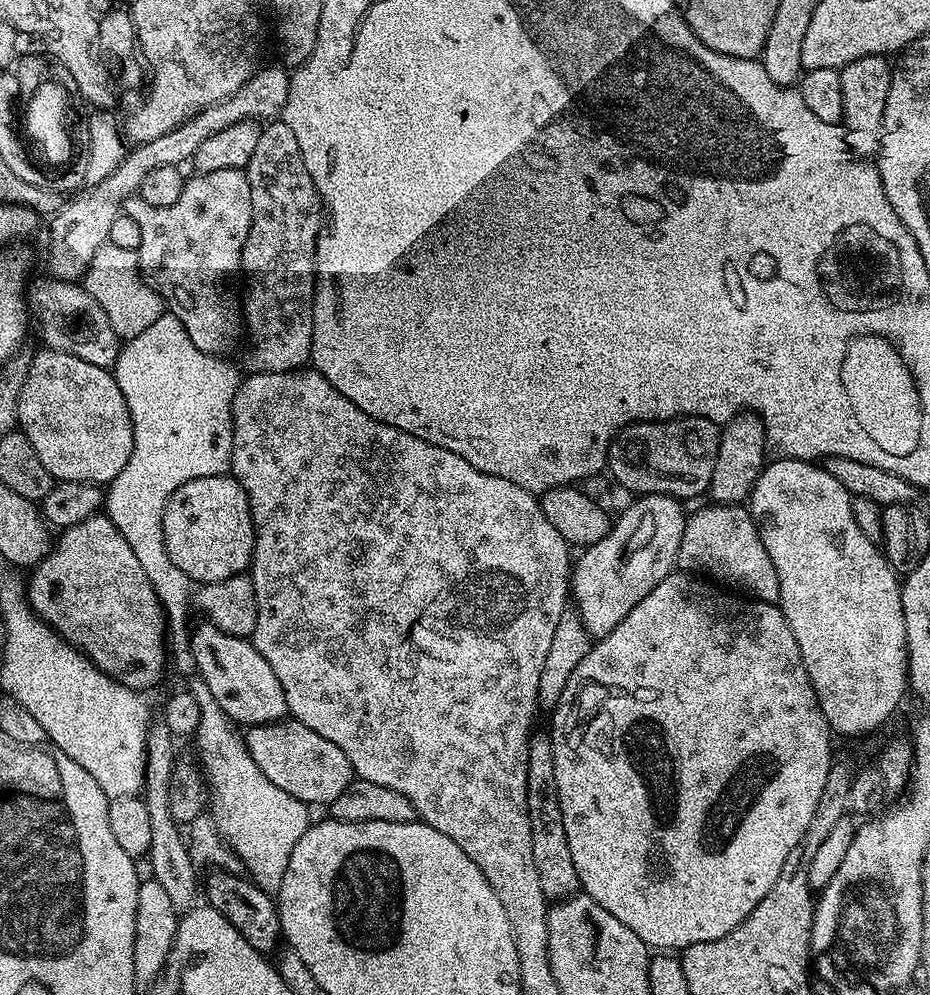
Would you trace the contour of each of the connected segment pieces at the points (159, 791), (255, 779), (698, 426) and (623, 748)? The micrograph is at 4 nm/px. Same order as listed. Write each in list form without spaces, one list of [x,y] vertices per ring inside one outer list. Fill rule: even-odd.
[[[168,734],[164,736],[149,735],[146,746],[146,762],[144,763],[144,787],[142,798],[146,802],[146,810],[150,810],[150,846],[146,863],[152,867],[151,879],[158,882],[158,886],[166,889],[166,895],[170,898],[171,905],[178,914],[183,914],[191,910],[197,903],[198,880],[196,884],[197,867],[186,843],[185,833],[181,825],[176,824],[174,818],[170,816],[169,791],[171,786],[171,776],[176,768],[178,753],[173,737]]]
[[[207,691],[202,696],[200,725],[194,743],[200,747],[198,760],[206,781],[207,803],[221,838],[240,859],[246,872],[248,868],[247,875],[253,884],[269,894],[279,892],[286,866],[290,866],[290,854],[294,854],[298,838],[308,829],[309,805],[286,794],[286,790],[278,790],[278,786],[258,770],[258,762],[250,758],[241,729],[224,713],[222,706],[214,702],[214,694]]]
[[[701,416],[639,420],[637,424],[627,424],[610,442],[607,471],[626,491],[636,492],[632,494],[677,498],[704,496],[711,486],[721,429],[721,425]]]
[[[673,570],[666,578],[662,578],[662,582],[658,582],[658,586],[654,586],[654,590],[650,590],[650,594],[646,594],[646,598],[642,598],[642,602],[638,602],[638,606],[634,606],[634,610],[630,610],[630,614],[626,614],[626,618],[622,618],[622,622],[618,622],[614,630],[610,630],[610,634],[599,637],[593,643],[586,658],[582,658],[574,674],[570,674],[570,682],[566,682],[566,690],[562,690],[562,698],[557,702],[551,716],[550,735],[554,750],[554,778],[558,778],[558,802],[562,806],[562,823],[566,825],[566,842],[570,842],[570,859],[574,861],[574,870],[578,870],[583,895],[594,898],[594,902],[598,902],[602,910],[610,910],[610,914],[614,914],[614,918],[618,918],[622,926],[634,930],[634,934],[638,934],[638,938],[642,938],[642,942],[652,950],[676,950],[672,948],[683,950],[698,942],[714,942],[722,938],[722,934],[730,934],[734,926],[738,926],[748,917],[754,906],[758,906],[758,902],[762,902],[762,898],[770,894],[770,886],[778,882],[778,874],[782,874],[782,866],[786,866],[790,850],[794,850],[794,846],[802,842],[802,834],[806,834],[806,826],[810,826],[810,818],[814,818],[814,810],[818,810],[818,798],[822,798],[826,774],[830,774],[830,766],[834,763],[832,756],[834,733],[822,714],[822,706],[818,706],[818,698],[806,674],[798,642],[794,642],[794,630],[790,630],[790,622],[786,622],[779,604],[767,604],[761,600],[733,594],[699,575],[689,574],[684,570]]]

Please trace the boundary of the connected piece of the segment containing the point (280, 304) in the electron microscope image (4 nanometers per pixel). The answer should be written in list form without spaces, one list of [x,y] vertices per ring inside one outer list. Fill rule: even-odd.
[[[268,122],[261,127],[258,146],[254,149],[254,155],[250,157],[246,171],[250,182],[252,225],[240,255],[240,266],[243,275],[248,275],[248,297],[244,300],[244,324],[248,327],[248,336],[252,339],[252,345],[249,346],[248,353],[244,356],[244,364],[248,367],[249,373],[294,372],[297,368],[305,367],[312,355],[312,300],[316,297],[316,240],[322,235],[322,201],[314,186],[314,178],[310,178],[302,162],[302,150],[298,150],[294,130],[290,130],[290,126],[286,126],[283,122]]]

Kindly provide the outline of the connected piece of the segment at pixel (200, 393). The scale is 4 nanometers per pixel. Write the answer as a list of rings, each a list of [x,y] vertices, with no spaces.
[[[171,314],[160,316],[158,322],[153,322],[152,325],[146,326],[146,330],[142,330],[142,334],[131,337],[121,347],[116,359],[114,375],[118,384],[118,390],[122,390],[122,398],[126,398],[126,406],[130,410],[130,422],[132,423],[132,433],[134,434],[134,450],[130,454],[130,462],[126,462],[126,466],[122,466],[122,474],[115,476],[112,479],[112,483],[107,485],[106,514],[114,522],[114,526],[118,526],[118,534],[122,534],[122,538],[126,538],[130,550],[134,550],[134,558],[138,558],[138,563],[142,565],[142,570],[146,570],[146,578],[150,578],[150,586],[154,586],[154,594],[164,611],[164,619],[168,631],[166,640],[170,645],[171,667],[173,664],[182,675],[195,677],[197,675],[196,663],[194,662],[194,654],[190,643],[190,623],[188,624],[188,608],[190,612],[190,605],[194,600],[194,581],[183,570],[178,570],[178,566],[174,566],[174,562],[170,562],[170,554],[166,554],[166,542],[162,534],[162,514],[170,494],[174,494],[174,490],[178,490],[178,486],[182,486],[194,478],[223,476],[229,471],[232,459],[232,403],[242,376],[241,373],[236,373],[234,365],[227,364],[224,358],[221,358],[219,355],[198,350],[198,346],[194,346],[194,342],[190,342],[190,338],[184,332],[180,319]]]

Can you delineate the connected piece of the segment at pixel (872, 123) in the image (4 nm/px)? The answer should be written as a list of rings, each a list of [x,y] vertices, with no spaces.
[[[883,55],[864,56],[839,69],[842,82],[842,106],[844,107],[842,133],[849,152],[860,158],[875,157],[880,150],[886,94],[890,94],[890,82],[894,71],[893,65],[890,66],[887,62],[888,60]]]

